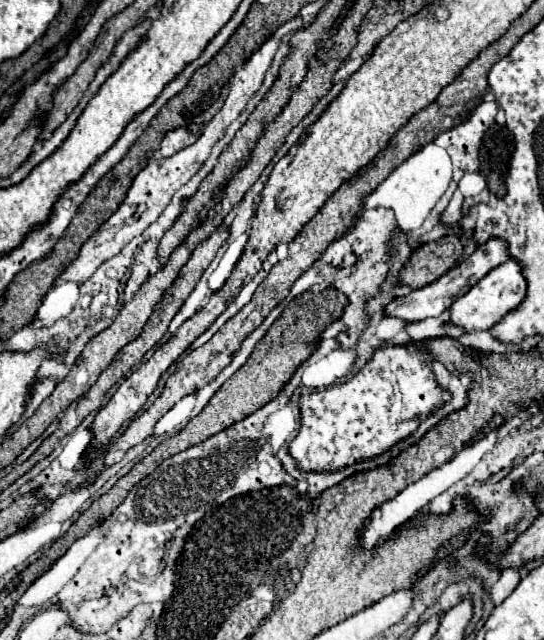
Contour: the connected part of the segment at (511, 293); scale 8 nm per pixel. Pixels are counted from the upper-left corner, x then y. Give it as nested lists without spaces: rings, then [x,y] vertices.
[[[509,259],[507,263],[489,271],[475,287],[471,287],[461,299],[457,299],[449,309],[449,323],[461,327],[465,333],[489,329],[499,323],[507,313],[515,311],[527,295],[527,279],[523,277],[521,263]]]

